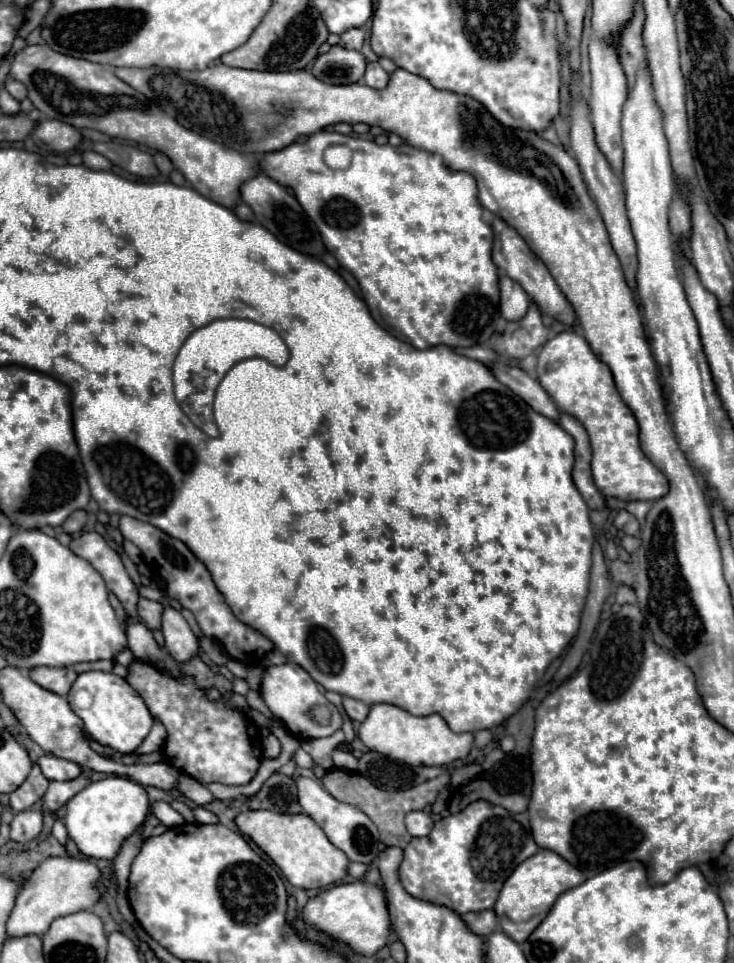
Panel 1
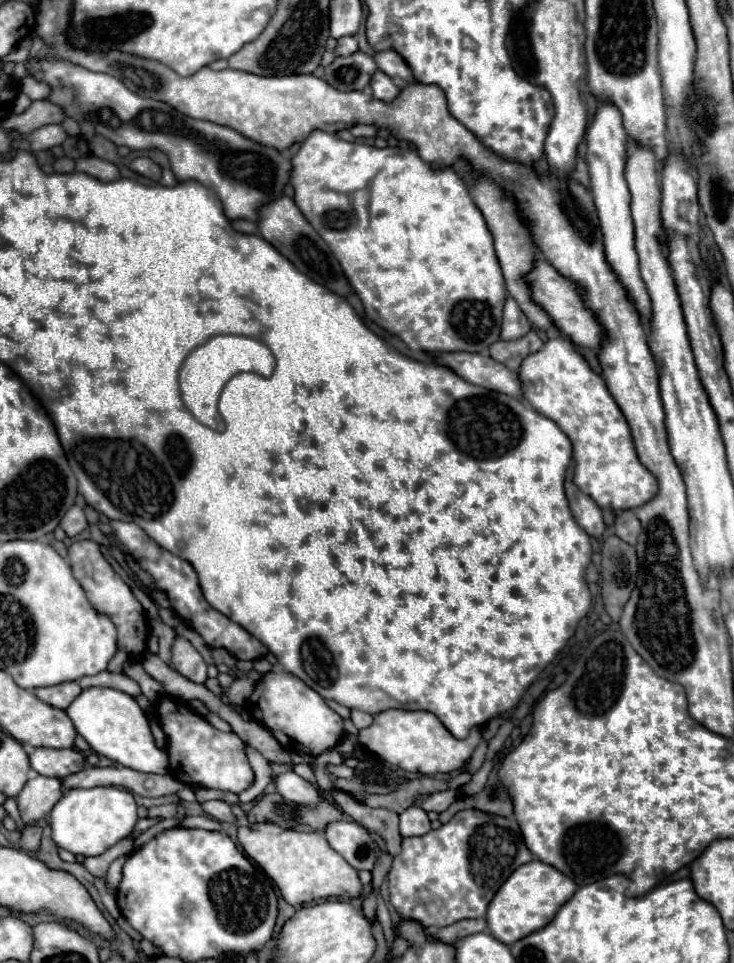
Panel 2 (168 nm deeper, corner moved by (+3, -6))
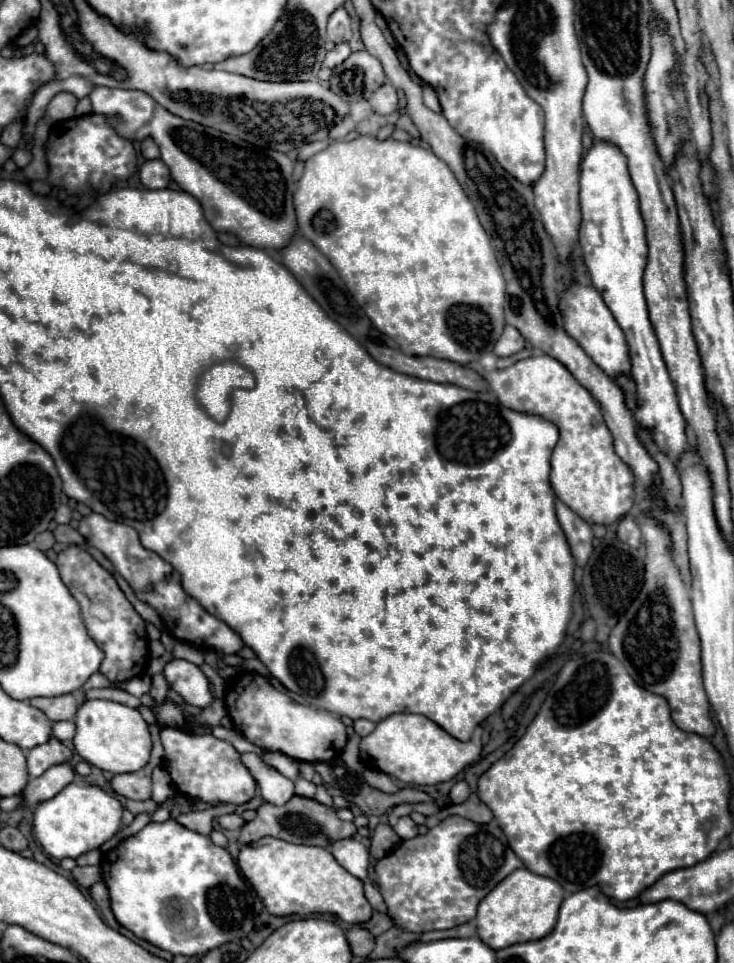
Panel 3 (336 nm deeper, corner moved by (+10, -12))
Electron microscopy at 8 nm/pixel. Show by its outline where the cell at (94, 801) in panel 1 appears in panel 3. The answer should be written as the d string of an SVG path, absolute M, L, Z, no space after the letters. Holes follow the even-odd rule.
M77 781L69 783L53 799L41 801L33 809L33 833L43 849L55 857L79 857L91 849L101 847L109 841L121 827L123 805L107 791L97 785L81 785Z

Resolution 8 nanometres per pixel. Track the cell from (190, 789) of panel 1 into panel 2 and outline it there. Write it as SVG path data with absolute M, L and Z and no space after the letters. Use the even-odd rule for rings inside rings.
M204 801L204 803L202 803L202 809L204 809L210 817L214 817L214 819L218 819L218 821L228 821L228 823L236 821L230 805L224 803L224 801Z

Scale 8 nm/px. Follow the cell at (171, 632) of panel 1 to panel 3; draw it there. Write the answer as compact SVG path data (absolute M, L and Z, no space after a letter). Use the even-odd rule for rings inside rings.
M173 659L165 665L163 675L169 687L175 693L179 693L185 703L199 707L199 709L205 709L213 703L215 697L209 689L209 681L197 665L183 661L183 659Z

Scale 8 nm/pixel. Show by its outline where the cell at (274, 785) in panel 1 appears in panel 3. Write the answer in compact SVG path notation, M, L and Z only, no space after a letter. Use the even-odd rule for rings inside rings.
M293 795L285 805L277 807L273 803L263 803L257 809L257 817L253 821L247 821L239 835L239 845L249 845L253 841L259 841L261 837L277 837L289 843L297 845L317 845L317 847L329 847L333 841L353 837L357 833L357 827L351 821L341 821L333 807L321 805L315 799Z

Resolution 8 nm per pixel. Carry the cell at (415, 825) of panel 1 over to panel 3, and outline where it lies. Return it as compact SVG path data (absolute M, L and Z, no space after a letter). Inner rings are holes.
M401 817L393 829L395 829L395 833L401 839L413 839L413 837L417 837L417 825L413 823L411 817Z

